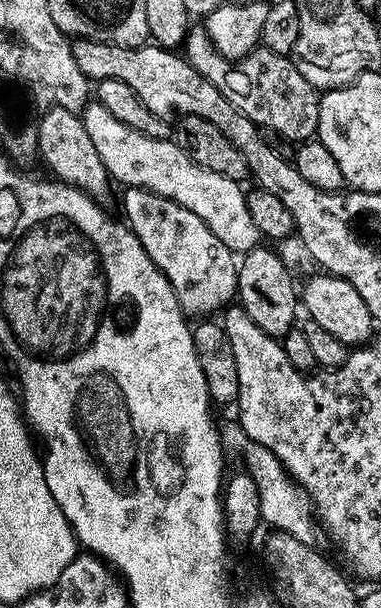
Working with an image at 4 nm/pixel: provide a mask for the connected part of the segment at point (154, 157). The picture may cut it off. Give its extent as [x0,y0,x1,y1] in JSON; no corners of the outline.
[81,99,261,255]

